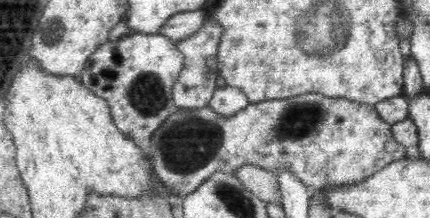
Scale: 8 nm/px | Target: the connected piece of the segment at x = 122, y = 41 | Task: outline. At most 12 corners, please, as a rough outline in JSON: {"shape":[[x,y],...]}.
{"shape":[[160,33],[98,47],[78,79],[144,144],[177,109],[185,57]]}

